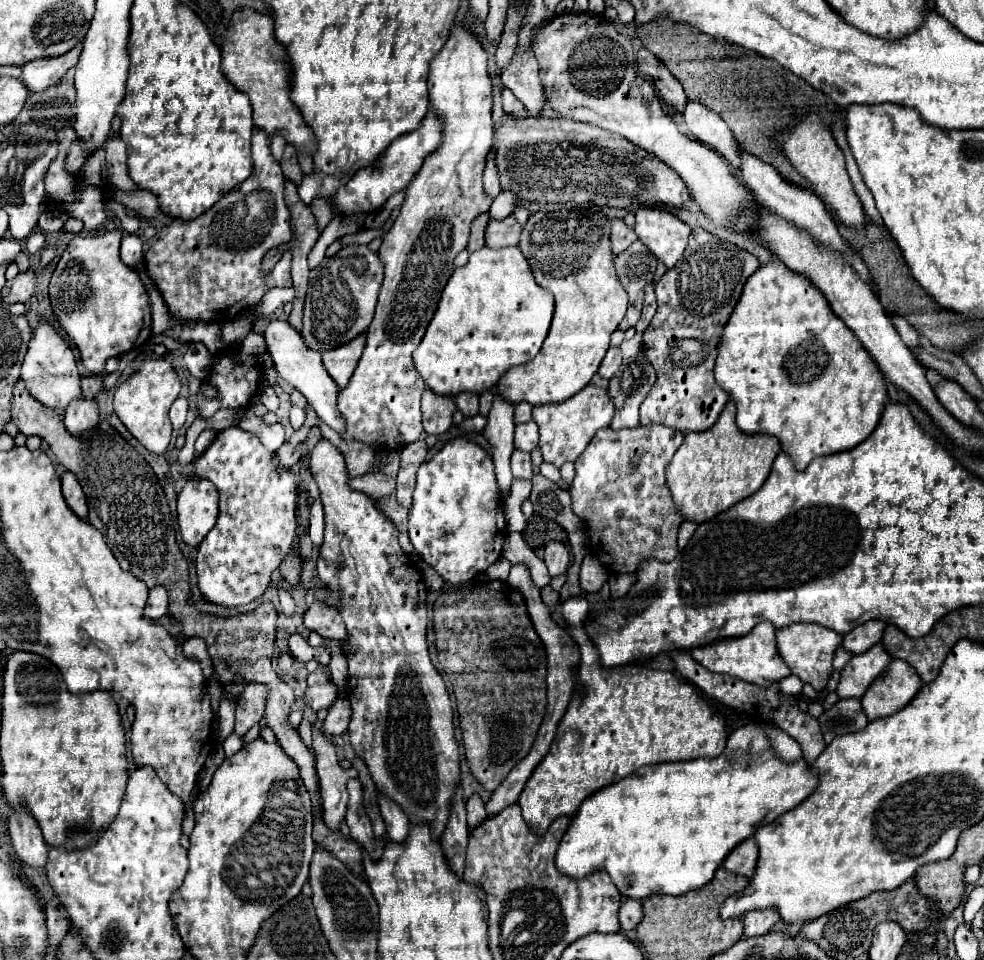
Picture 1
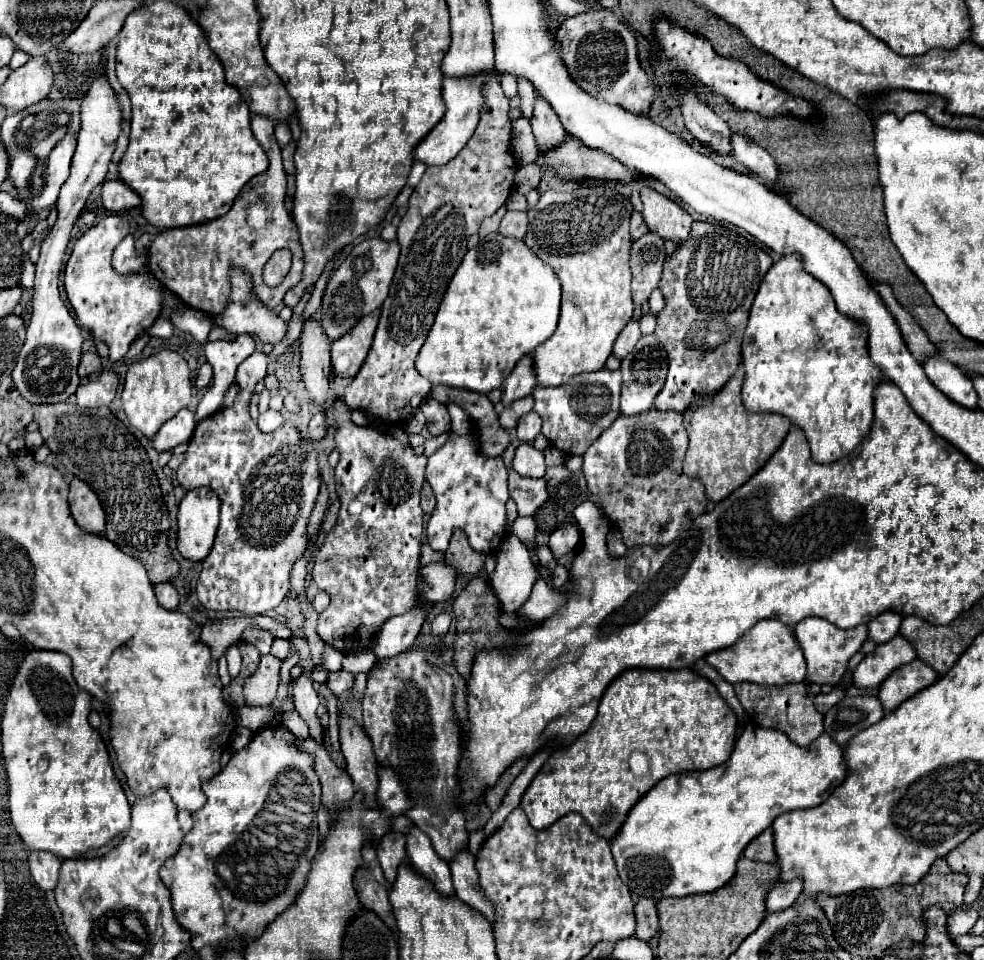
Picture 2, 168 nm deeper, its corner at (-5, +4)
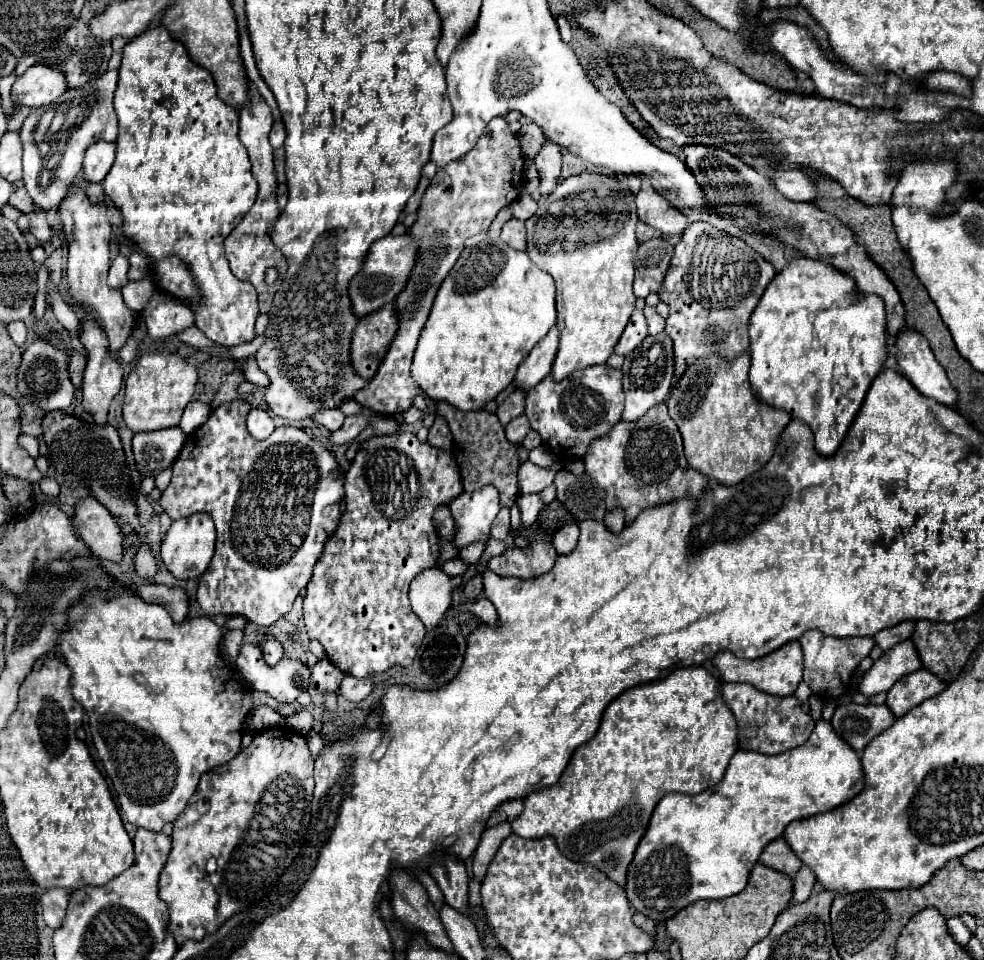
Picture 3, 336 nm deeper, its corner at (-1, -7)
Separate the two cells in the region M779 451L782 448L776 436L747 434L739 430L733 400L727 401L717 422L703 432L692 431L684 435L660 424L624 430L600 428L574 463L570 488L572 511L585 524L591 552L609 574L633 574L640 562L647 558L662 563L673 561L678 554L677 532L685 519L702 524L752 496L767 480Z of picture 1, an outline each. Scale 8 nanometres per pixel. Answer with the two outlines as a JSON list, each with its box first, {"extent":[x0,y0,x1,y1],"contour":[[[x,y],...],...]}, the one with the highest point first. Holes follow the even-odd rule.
[{"extent":[667,400,782,525],"contour":[[[728,400],[719,419],[709,430],[685,433],[683,443],[667,465],[667,486],[681,515],[699,525],[706,520],[712,520],[720,512],[728,510],[759,490],[767,480],[779,451],[782,451],[782,448],[776,436],[741,432],[736,423],[735,403],[733,400]]]},{"extent":[570,424,686,574],"contour":[[[660,424],[640,425],[624,430],[605,427],[595,433],[585,451],[575,461],[570,488],[572,511],[585,524],[591,552],[609,574],[633,574],[640,562],[647,558],[669,563],[677,556],[677,532],[686,518],[677,509],[667,486],[666,469],[683,440],[684,434],[679,430]]]}]

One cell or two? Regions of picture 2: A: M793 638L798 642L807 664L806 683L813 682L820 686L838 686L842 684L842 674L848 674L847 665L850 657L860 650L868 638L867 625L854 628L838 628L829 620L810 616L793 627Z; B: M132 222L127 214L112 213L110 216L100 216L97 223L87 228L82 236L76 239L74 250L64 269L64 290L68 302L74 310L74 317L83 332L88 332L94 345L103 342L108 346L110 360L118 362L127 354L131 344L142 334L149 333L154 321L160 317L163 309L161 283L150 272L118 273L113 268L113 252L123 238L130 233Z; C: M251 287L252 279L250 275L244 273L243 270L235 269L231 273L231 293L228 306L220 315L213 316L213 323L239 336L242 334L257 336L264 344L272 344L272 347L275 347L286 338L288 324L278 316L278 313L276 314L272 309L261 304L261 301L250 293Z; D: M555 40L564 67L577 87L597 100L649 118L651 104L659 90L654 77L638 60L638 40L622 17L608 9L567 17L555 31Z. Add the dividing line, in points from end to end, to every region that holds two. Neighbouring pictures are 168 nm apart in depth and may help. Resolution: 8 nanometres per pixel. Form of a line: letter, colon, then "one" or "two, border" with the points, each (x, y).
A: one
B: one
C: one
D: one

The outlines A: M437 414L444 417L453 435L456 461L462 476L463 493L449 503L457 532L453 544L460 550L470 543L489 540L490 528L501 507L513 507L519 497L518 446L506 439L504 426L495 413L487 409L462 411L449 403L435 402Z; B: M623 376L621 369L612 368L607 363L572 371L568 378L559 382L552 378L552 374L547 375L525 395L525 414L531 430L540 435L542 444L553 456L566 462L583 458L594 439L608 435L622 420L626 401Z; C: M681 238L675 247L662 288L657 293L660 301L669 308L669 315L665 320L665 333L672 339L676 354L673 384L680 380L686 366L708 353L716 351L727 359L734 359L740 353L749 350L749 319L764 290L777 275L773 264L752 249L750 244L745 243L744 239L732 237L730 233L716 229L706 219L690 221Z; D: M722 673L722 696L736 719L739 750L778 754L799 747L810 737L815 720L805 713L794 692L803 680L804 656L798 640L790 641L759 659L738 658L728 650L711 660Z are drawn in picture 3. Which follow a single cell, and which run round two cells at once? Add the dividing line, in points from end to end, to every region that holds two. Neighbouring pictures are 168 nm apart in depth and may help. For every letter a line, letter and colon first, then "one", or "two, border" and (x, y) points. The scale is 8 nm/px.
A: two, border (463, 492), (473, 491), (484, 485), (491, 484), (496, 489), (501, 506)
B: one
C: one
D: two, border (722, 682), (744, 682), (768, 694), (778, 696), (793, 695)

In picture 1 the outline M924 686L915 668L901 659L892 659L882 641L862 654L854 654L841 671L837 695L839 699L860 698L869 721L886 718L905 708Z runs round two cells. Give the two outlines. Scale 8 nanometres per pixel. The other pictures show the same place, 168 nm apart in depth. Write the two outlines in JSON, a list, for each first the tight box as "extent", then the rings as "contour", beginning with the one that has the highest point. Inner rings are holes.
[{"extent":[837,641,892,699],"contour":[[[882,641],[862,654],[854,654],[841,671],[837,695],[839,699],[861,698],[872,682],[884,674],[892,662],[892,657],[885,650]]]},{"extent":[861,659,924,721],"contour":[[[892,659],[884,674],[878,676],[861,697],[869,721],[886,718],[905,708],[924,686],[915,668],[901,659]]]}]

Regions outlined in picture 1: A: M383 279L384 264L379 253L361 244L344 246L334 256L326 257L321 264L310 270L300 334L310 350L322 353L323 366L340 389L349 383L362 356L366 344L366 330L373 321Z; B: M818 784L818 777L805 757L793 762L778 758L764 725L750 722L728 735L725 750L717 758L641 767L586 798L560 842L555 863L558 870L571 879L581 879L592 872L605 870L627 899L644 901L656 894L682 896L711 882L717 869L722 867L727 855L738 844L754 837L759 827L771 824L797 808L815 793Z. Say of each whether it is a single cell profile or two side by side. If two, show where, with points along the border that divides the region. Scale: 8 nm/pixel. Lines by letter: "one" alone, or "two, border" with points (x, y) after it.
A: two, border (365, 333), (359, 333), (345, 343), (322, 353)
B: one

